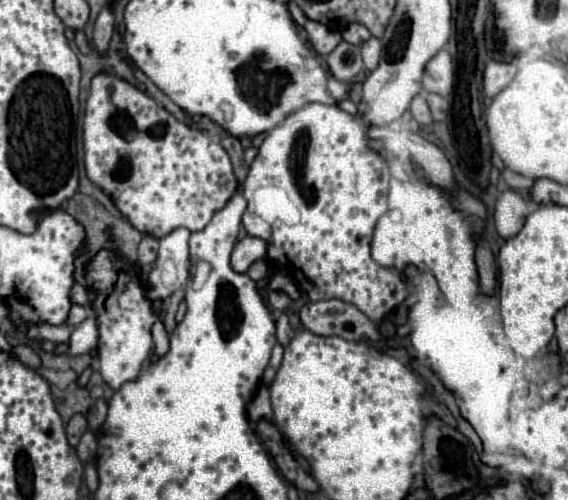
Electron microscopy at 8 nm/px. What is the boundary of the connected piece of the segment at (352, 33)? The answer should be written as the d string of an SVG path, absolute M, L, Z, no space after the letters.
M349 24L347 30L343 32L343 40L349 44L355 44L355 46L361 46L369 38L371 38L371 32L363 24Z

